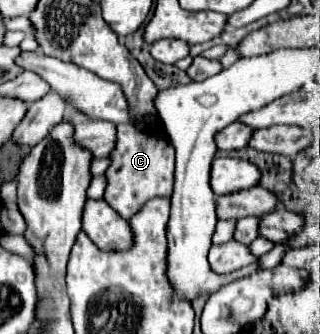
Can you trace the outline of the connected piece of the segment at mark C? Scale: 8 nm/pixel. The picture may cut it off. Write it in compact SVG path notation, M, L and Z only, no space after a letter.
M117 125L119 145L111 153L111 169L107 169L107 193L105 201L121 213L121 217L131 219L149 199L171 197L173 189L173 165L175 149L169 147L169 139L159 129L139 129L137 125Z

